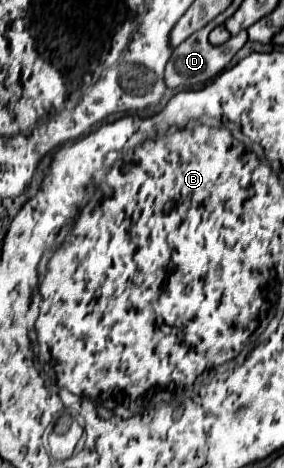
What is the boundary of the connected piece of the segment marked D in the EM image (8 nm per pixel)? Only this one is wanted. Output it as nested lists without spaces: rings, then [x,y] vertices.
[[[200,30],[192,34],[188,40],[184,40],[178,48],[174,48],[174,58],[166,64],[166,84],[168,88],[180,88],[180,86],[202,86],[210,80],[214,80],[236,56],[236,52],[246,44],[248,34],[238,34],[232,36],[226,44],[222,46],[210,46],[208,42],[208,30]]]

